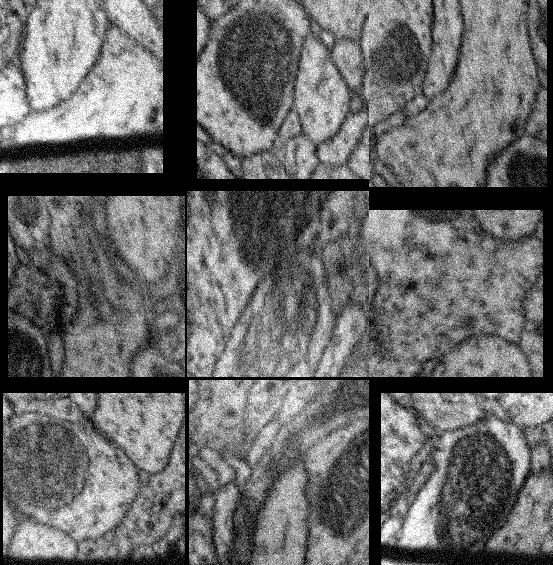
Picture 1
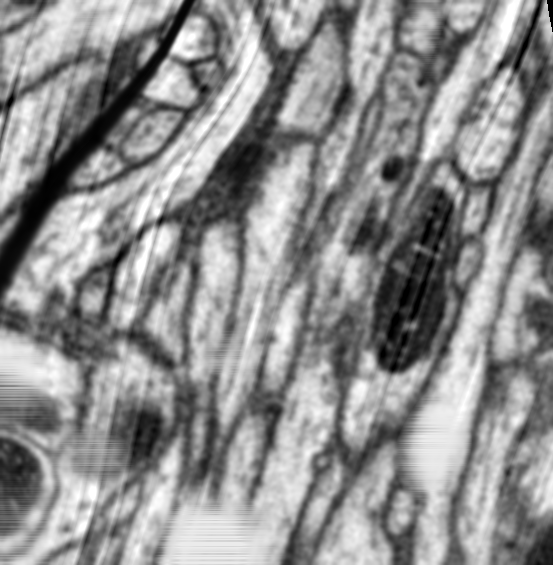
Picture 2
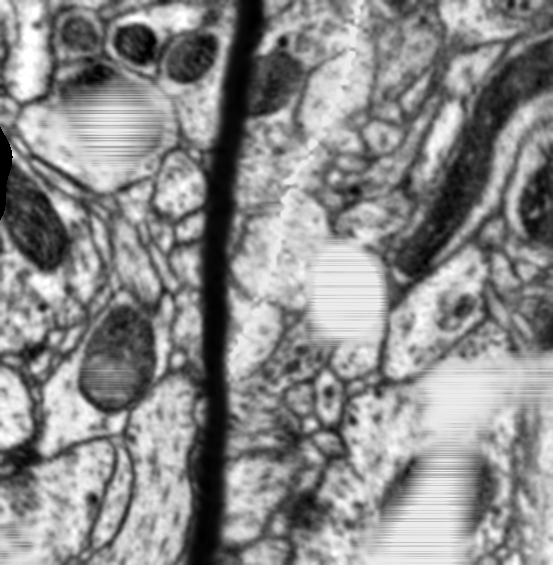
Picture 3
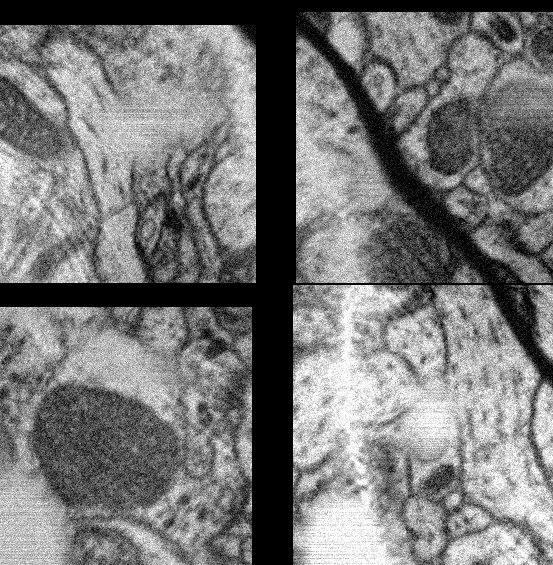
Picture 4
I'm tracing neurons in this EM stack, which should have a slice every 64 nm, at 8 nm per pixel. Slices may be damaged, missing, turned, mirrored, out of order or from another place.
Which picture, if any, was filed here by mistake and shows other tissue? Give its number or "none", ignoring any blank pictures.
2

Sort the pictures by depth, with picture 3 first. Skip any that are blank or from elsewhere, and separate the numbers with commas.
3, 1, 4

